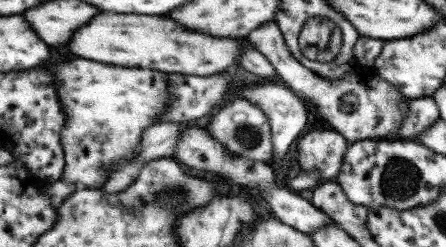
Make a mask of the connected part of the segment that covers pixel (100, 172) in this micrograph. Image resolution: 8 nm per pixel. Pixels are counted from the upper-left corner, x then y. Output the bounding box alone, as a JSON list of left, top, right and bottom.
[57,60,170,189]

